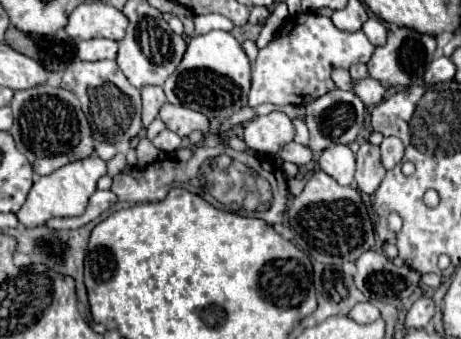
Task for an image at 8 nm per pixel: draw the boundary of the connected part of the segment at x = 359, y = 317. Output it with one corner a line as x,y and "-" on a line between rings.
358,303
352,311
350,311
350,319
354,319
356,323
374,323
380,317
380,311
372,305
372,303

